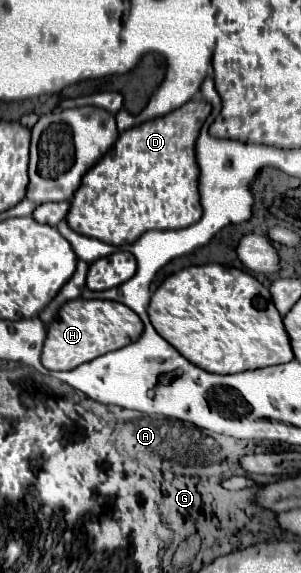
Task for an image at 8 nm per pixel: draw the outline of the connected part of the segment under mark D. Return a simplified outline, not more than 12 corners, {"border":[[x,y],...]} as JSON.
{"border":[[190,100],[122,132],[68,226],[112,246],[198,222]]}

